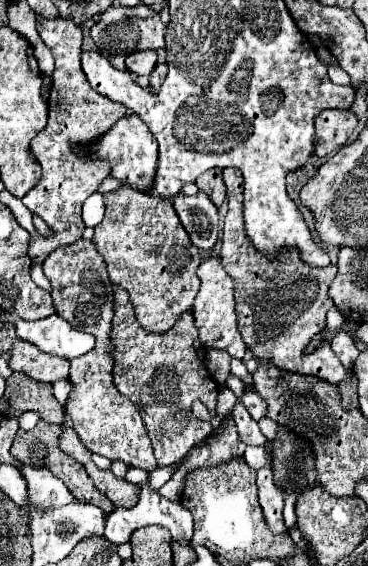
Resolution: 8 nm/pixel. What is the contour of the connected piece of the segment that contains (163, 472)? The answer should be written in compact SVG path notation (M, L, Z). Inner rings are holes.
M182 461L174 463L174 465L170 465L170 467L156 467L154 471L150 471L150 473L148 473L148 475L150 475L150 487L154 487L154 491L158 491L158 489L170 479L170 475L174 475L174 471L176 471L180 465L182 465Z

